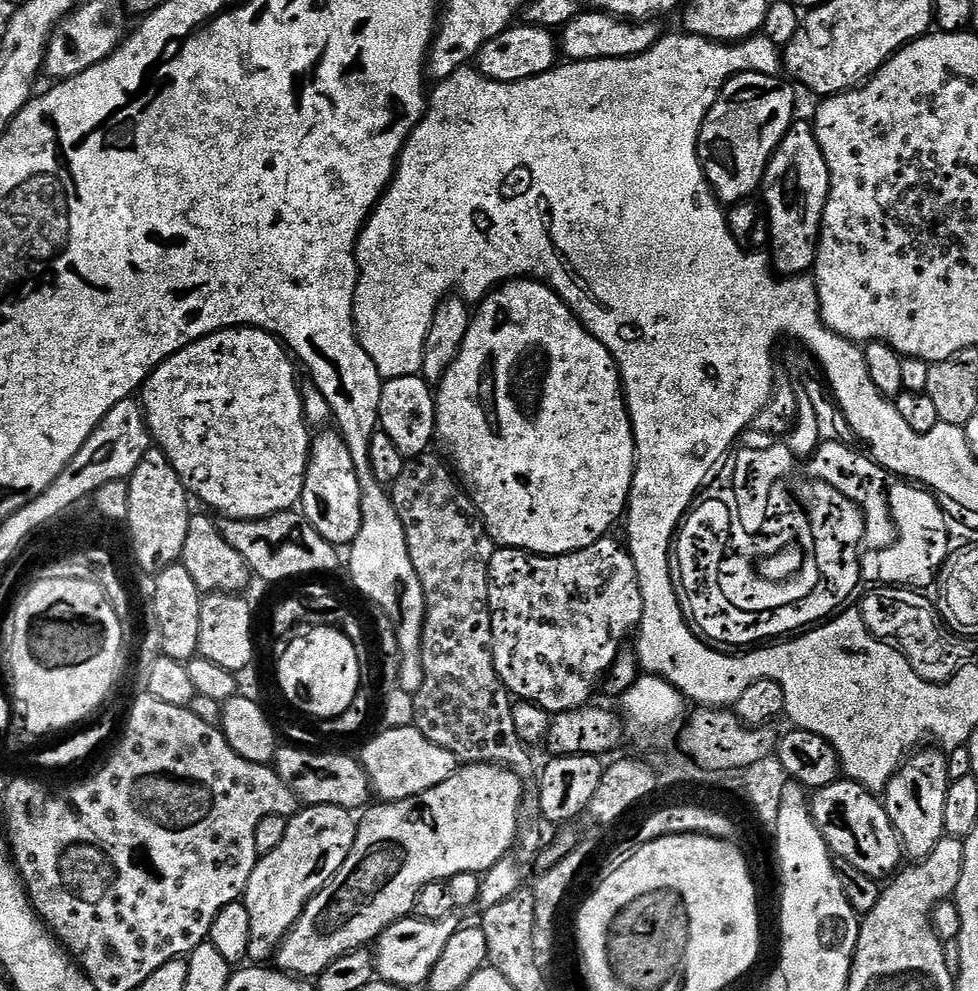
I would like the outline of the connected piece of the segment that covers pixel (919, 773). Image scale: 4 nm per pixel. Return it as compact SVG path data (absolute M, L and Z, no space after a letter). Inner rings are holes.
M921 747L913 751L892 776L888 787L882 793L884 809L890 814L890 822L900 835L907 859L912 862L925 860L934 850L934 846L938 846L938 842L946 835L944 814L950 783L948 757L939 747L931 747Z

